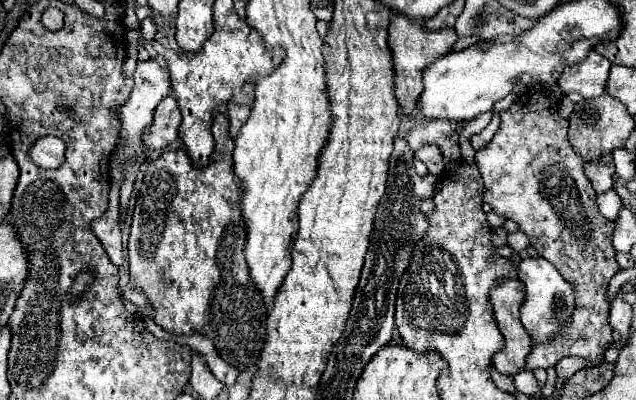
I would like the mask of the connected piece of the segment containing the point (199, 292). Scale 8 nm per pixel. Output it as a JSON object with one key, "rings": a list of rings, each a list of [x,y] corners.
{"rings":[[[218,113],[214,117],[214,125],[212,125],[212,135],[214,135],[216,145],[214,145],[210,163],[206,167],[196,167],[192,163],[190,155],[184,149],[162,153],[158,159],[154,159],[154,161],[150,161],[150,163],[146,163],[142,167],[142,183],[140,183],[140,189],[138,189],[138,195],[136,195],[136,205],[134,205],[134,215],[132,215],[132,231],[130,231],[130,241],[128,241],[128,255],[130,255],[130,281],[132,281],[132,285],[142,287],[144,293],[148,295],[148,303],[156,311],[156,315],[154,315],[156,323],[160,327],[164,327],[166,331],[176,333],[176,335],[192,335],[194,331],[204,333],[208,339],[214,341],[214,345],[220,351],[220,355],[230,365],[234,365],[240,371],[244,367],[252,367],[252,365],[258,363],[258,357],[260,357],[260,351],[262,351],[262,345],[264,345],[264,337],[266,337],[266,317],[268,317],[268,313],[266,313],[266,307],[264,307],[260,295],[256,295],[256,289],[252,287],[252,283],[248,279],[248,267],[246,267],[244,257],[242,257],[246,231],[244,231],[244,221],[240,219],[240,207],[238,207],[238,203],[234,203],[234,207],[228,203],[228,201],[238,201],[238,189],[240,189],[240,183],[236,183],[236,177],[232,175],[234,139],[230,137],[228,129],[230,129],[228,117]]]}

